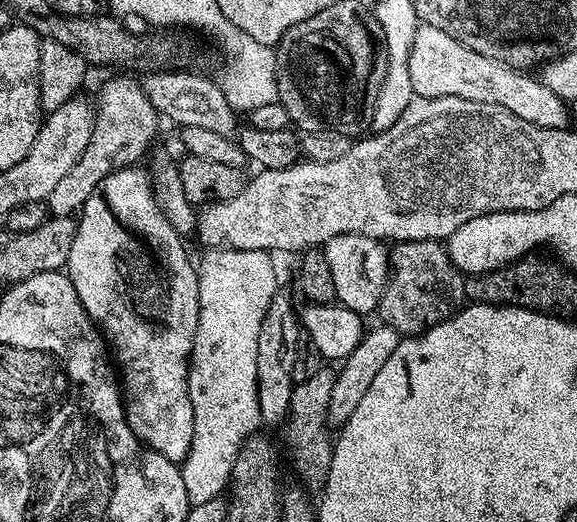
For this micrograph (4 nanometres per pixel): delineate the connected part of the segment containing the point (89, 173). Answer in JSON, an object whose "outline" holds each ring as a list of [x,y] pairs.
{"outline":[[[115,73],[112,79],[104,78],[97,92],[97,98],[94,100],[95,108],[95,124],[93,125],[93,137],[89,137],[89,145],[85,145],[85,153],[81,153],[81,157],[77,161],[77,165],[73,165],[73,169],[69,169],[69,173],[65,173],[65,177],[61,177],[61,182],[55,186],[53,193],[49,193],[49,197],[45,200],[45,206],[52,216],[70,215],[74,216],[84,205],[89,197],[89,193],[93,193],[93,189],[97,189],[103,180],[109,177],[109,173],[120,171],[122,167],[134,167],[140,161],[139,158],[146,156],[149,151],[151,138],[155,135],[161,123],[161,116],[155,111],[153,105],[143,92],[142,85],[138,78],[132,77],[127,73]]]}

